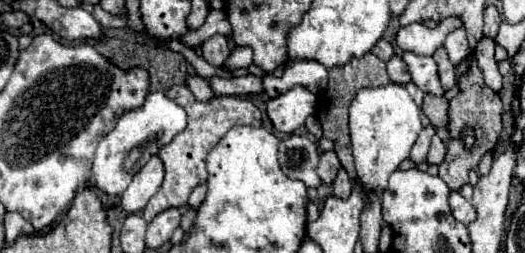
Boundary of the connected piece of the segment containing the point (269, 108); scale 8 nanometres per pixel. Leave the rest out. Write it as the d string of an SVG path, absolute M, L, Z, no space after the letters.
M302 85L282 93L276 99L270 99L266 105L266 113L272 125L282 133L294 133L304 125L306 117L316 111L316 95Z

